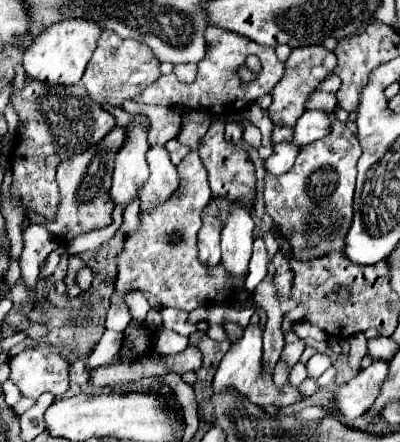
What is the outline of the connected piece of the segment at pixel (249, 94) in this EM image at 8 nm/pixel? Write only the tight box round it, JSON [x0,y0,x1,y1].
[135,25,283,117]

